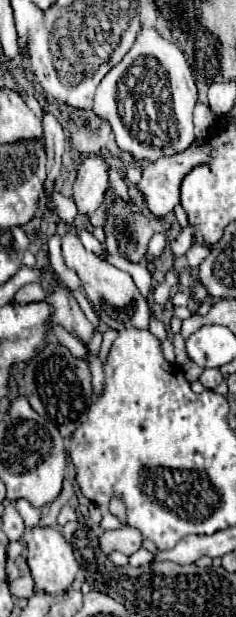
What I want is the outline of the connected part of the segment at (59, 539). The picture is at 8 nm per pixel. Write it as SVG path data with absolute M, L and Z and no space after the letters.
M35 527L25 531L25 549L27 549L27 563L31 569L31 575L35 579L35 587L47 595L59 595L63 593L77 577L79 563L73 557L71 545L63 539L63 535L57 529L51 527Z

